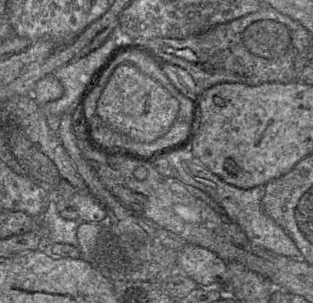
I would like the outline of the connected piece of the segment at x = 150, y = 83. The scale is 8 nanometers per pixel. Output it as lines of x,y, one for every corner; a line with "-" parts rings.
133,62
119,64
96,107
97,115
115,131
132,140
149,143
168,132
179,111
179,102
160,83
141,73

